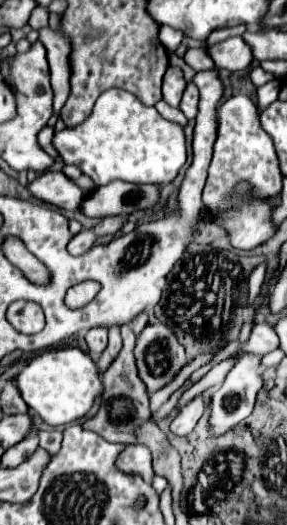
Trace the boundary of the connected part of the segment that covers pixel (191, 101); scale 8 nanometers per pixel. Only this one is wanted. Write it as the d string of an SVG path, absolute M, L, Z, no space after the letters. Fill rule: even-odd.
M188 83L186 89L184 89L184 95L182 95L182 101L180 101L180 111L188 117L188 119L194 119L196 113L198 113L198 89L194 83Z

